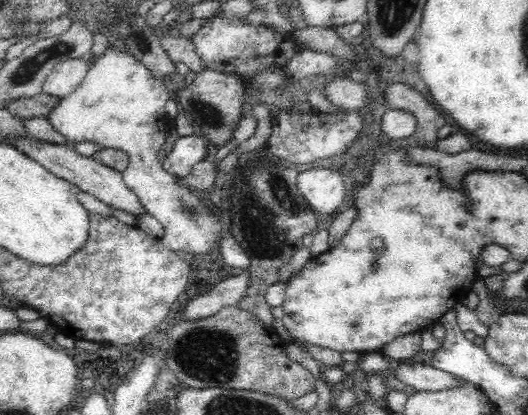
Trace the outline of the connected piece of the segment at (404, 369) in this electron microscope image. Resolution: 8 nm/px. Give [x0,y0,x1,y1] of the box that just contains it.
[389,362,464,392]

